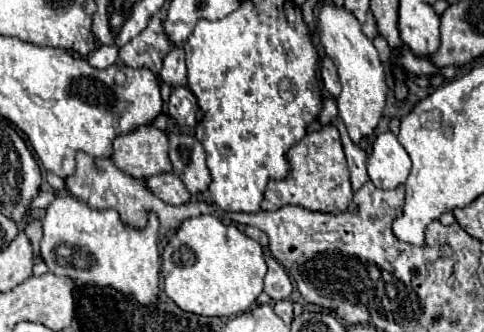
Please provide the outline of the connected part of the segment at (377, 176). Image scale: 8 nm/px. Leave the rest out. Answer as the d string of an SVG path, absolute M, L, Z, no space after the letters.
M383 132L373 142L373 152L367 160L367 172L377 188L395 188L405 182L411 170L411 160L393 132Z

